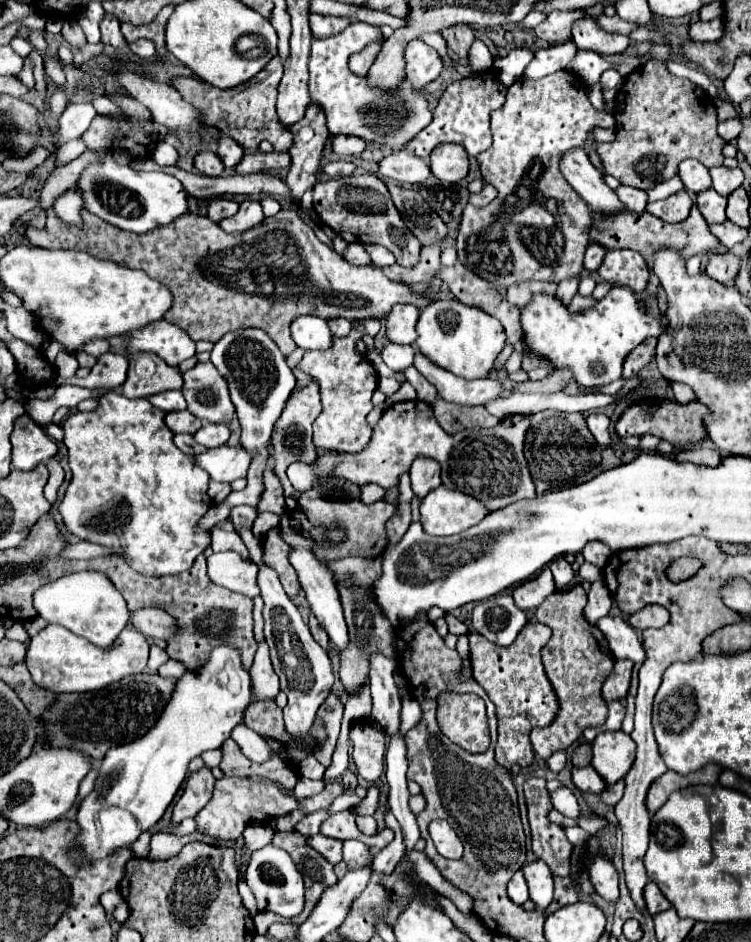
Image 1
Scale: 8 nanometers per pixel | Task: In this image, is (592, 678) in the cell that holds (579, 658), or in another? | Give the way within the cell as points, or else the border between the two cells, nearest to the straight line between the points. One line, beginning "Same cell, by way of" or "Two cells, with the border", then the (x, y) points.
Same cell, by way of (585, 667)

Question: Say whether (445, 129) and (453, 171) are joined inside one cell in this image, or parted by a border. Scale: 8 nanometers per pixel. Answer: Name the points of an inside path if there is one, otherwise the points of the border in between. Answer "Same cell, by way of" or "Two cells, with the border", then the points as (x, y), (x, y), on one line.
Two cells, with the border (429, 157), (436, 146), (445, 143), (462, 145), (463, 149), (466, 149), (466, 152), (469, 154), (469, 157)

